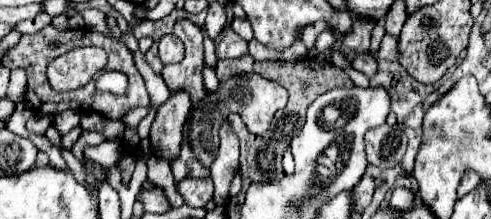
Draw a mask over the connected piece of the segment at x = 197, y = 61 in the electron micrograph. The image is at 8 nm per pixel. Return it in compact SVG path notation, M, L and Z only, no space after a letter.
M177 20L175 22L175 36L181 36L185 44L185 58L179 64L169 64L161 70L163 80L171 90L183 88L191 94L193 104L197 104L205 96L205 86L203 86L203 36L201 30L189 20Z

